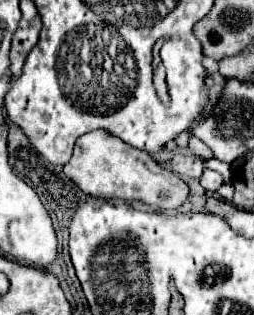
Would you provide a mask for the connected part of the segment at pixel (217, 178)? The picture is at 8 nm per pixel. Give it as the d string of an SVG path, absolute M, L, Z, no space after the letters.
M205 170L203 176L201 176L201 186L207 190L207 192L217 192L219 186L223 184L223 176L219 172L213 172L213 170Z

